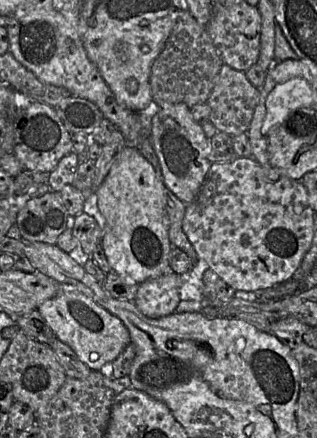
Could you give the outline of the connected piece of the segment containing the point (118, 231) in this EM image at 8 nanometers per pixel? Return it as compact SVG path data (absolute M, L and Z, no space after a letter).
M125 147L96 190L97 206L105 218L101 246L116 274L142 284L166 273L174 248L165 224L164 196L153 166L139 149Z

